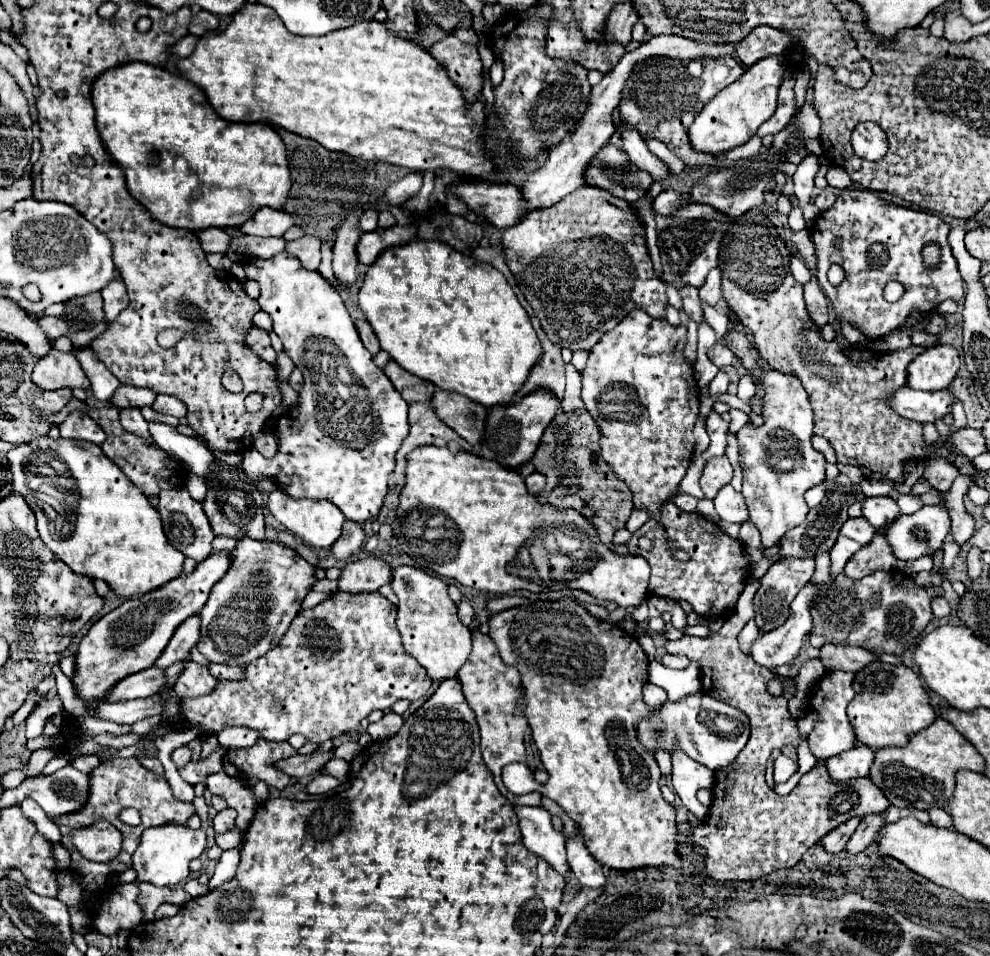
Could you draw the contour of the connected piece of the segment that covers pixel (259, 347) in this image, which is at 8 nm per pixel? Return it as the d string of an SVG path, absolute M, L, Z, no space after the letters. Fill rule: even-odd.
M251 326L251 330L245 334L243 344L245 344L253 354L270 364L276 362L277 353L271 346L270 337L267 336L265 330L261 330L261 328L257 328L257 326Z

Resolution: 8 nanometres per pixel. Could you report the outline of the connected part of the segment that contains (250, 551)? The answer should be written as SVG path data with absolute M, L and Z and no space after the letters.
M243 536L243 540L237 542L237 546L229 552L229 556L231 556L229 570L215 584L215 588L211 588L209 600L201 610L201 640L197 644L197 650L209 662L249 664L251 660L267 654L271 648L275 648L275 644L279 644L279 640L287 632L291 620L299 614L303 598L317 582L315 566L311 566L295 550L291 550L279 542L253 540L247 536Z

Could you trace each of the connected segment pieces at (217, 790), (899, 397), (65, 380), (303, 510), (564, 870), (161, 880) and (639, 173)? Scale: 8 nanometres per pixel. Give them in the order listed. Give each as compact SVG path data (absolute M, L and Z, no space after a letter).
M217 772L217 776L207 778L207 790L215 796L225 798L227 806L237 812L237 828L245 832L255 816L257 798L249 788L243 788L235 778L227 776L225 772Z
M901 388L889 398L889 404L905 418L935 424L937 420L943 420L945 414L951 414L953 398L945 390L921 392L913 388Z
M51 352L49 360L39 360L31 374L31 380L41 390L59 390L59 388L83 388L87 390L87 378L75 360L75 352Z
M279 490L269 494L269 510L289 532L313 548L331 548L341 536L341 526L345 522L345 516L327 500L293 500Z
M513 804L515 814L519 818L519 828L523 836L523 844L545 858L559 874L569 876L571 868L567 864L565 852L565 838L561 832L553 830L551 814L541 806L521 806Z
M167 824L157 828L147 828L141 842L133 854L133 870L137 872L135 884L149 882L153 886L175 886L189 876L189 862L199 858L207 848L203 830L189 830L181 824Z
M607 142L587 166L585 184L603 188L611 196L635 204L639 198L643 198L649 192L655 180L649 172L635 166L633 168L627 166L633 166L629 162L627 152Z

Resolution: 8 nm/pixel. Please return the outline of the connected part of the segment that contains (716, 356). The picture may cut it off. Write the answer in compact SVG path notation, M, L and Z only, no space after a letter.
M711 346L709 352L707 352L707 358L715 364L715 366L735 366L737 364L737 358L733 352L729 352L729 348L723 348L723 346Z

